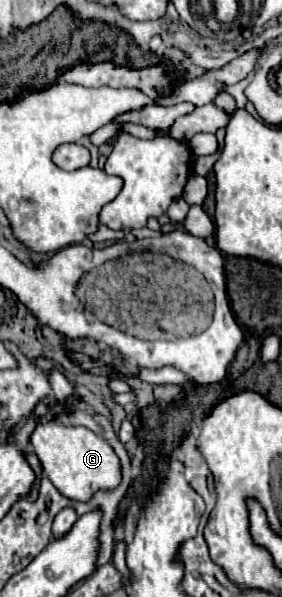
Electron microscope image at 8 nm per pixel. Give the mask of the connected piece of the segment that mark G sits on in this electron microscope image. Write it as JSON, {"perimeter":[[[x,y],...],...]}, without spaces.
{"perimeter":[[[57,420],[37,424],[31,434],[31,446],[39,456],[47,478],[71,502],[89,502],[99,490],[113,490],[121,484],[121,462],[103,436],[83,426],[63,426]]]}

